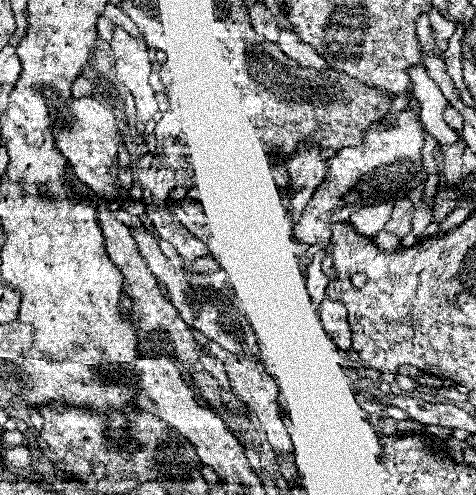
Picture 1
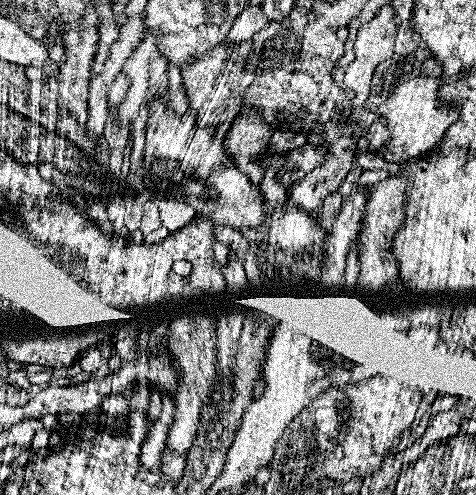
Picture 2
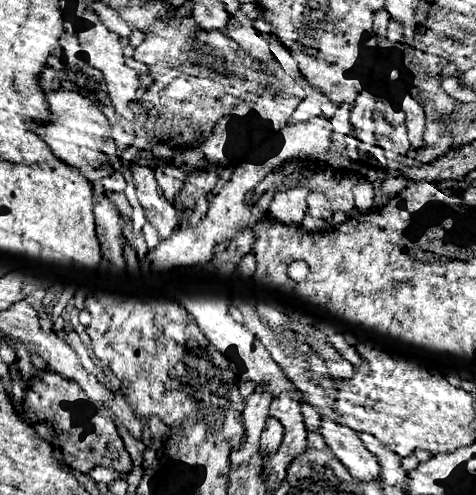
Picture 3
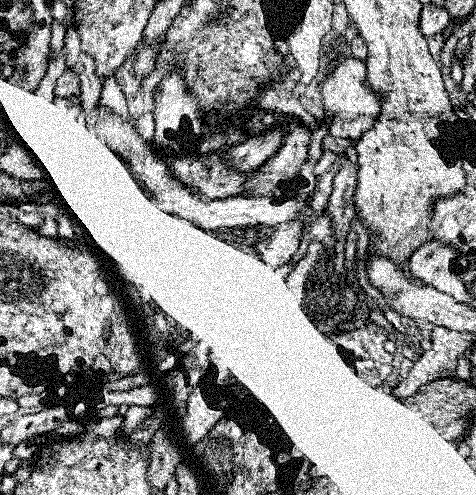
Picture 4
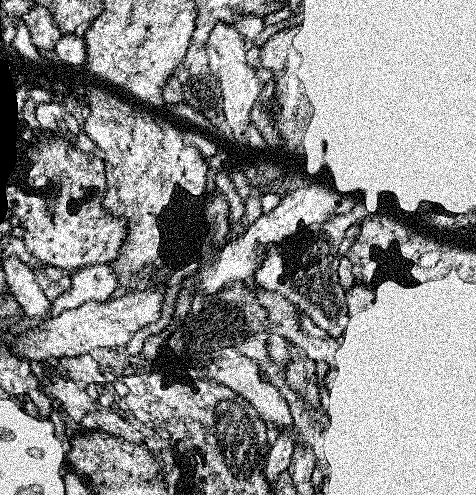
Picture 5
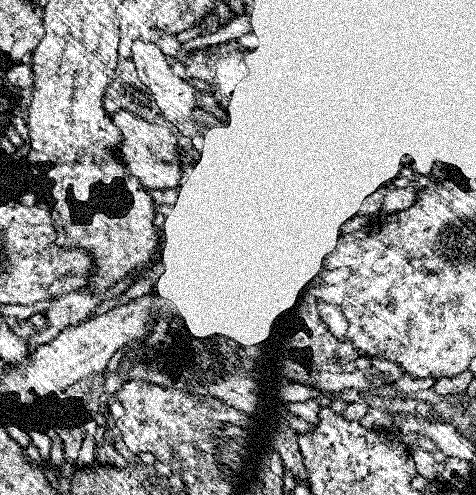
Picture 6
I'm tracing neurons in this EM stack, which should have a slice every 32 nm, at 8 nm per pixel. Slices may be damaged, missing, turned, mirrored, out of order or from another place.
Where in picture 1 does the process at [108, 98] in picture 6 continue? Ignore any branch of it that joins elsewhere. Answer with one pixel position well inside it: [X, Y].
[81, 88]

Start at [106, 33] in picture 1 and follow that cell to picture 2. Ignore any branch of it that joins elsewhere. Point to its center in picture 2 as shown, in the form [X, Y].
[403, 6]

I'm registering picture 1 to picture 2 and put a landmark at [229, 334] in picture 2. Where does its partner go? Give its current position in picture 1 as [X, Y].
[217, 373]

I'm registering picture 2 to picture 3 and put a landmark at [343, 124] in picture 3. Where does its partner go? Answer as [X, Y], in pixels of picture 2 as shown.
[172, 98]

